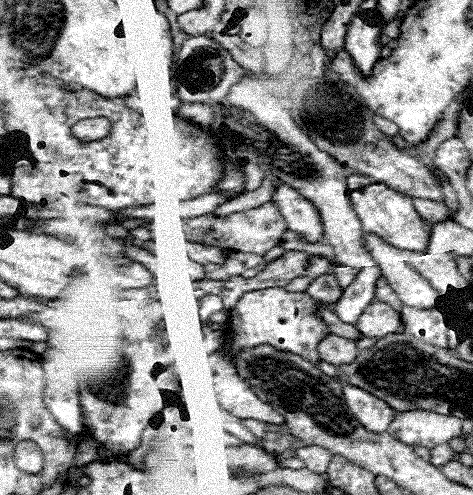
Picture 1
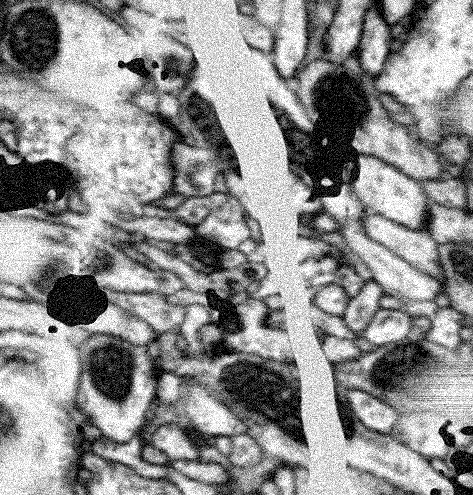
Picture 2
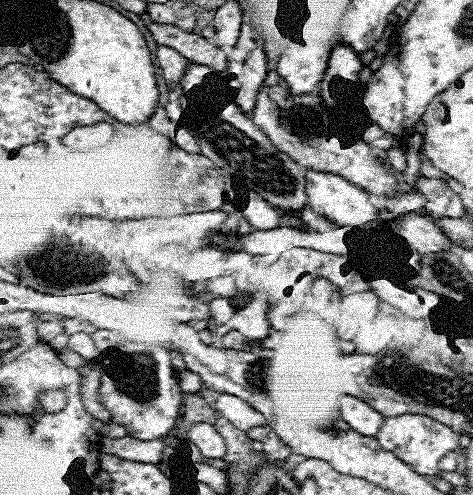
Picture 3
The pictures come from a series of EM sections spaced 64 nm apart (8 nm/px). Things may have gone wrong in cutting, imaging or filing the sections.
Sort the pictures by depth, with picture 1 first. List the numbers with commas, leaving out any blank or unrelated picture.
1, 2, 3

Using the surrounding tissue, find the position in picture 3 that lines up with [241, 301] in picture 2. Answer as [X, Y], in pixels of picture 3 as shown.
[260, 297]

